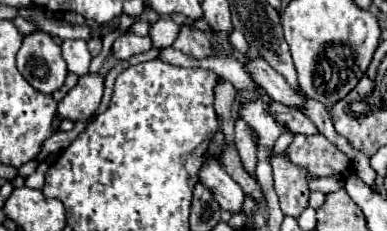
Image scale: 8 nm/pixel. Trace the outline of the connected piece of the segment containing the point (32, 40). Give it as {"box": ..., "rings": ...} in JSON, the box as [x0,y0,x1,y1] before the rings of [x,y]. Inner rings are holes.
{"box":[16,31,68,95],"rings":[[[44,31],[24,37],[16,61],[18,71],[26,77],[26,81],[46,95],[60,91],[68,77],[66,61],[60,53],[60,47]]]}

